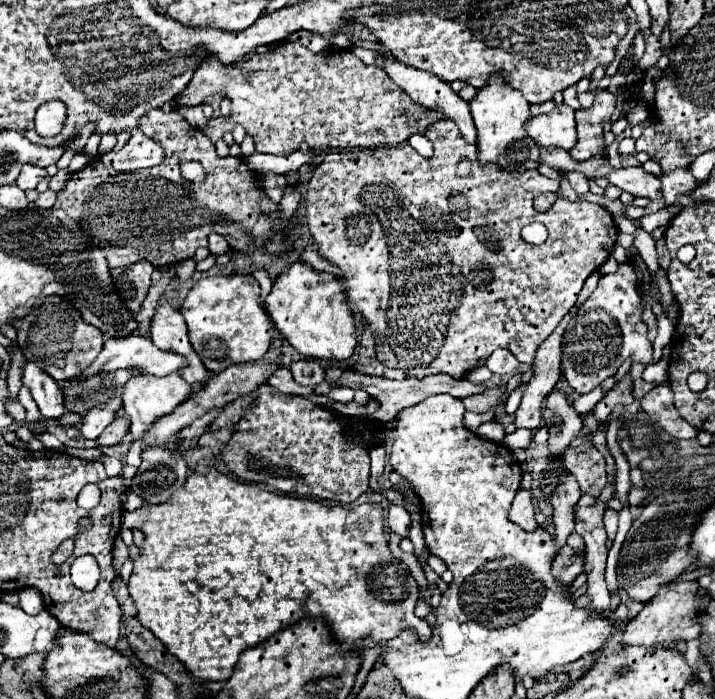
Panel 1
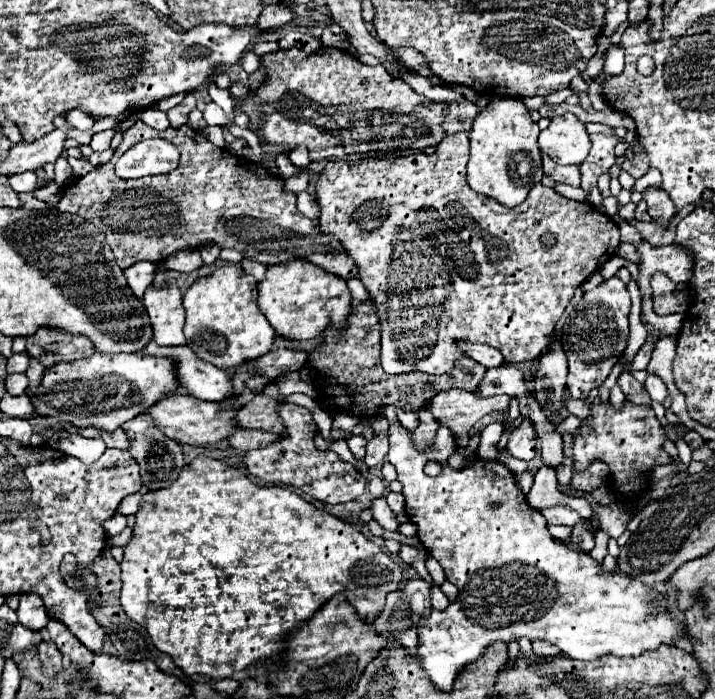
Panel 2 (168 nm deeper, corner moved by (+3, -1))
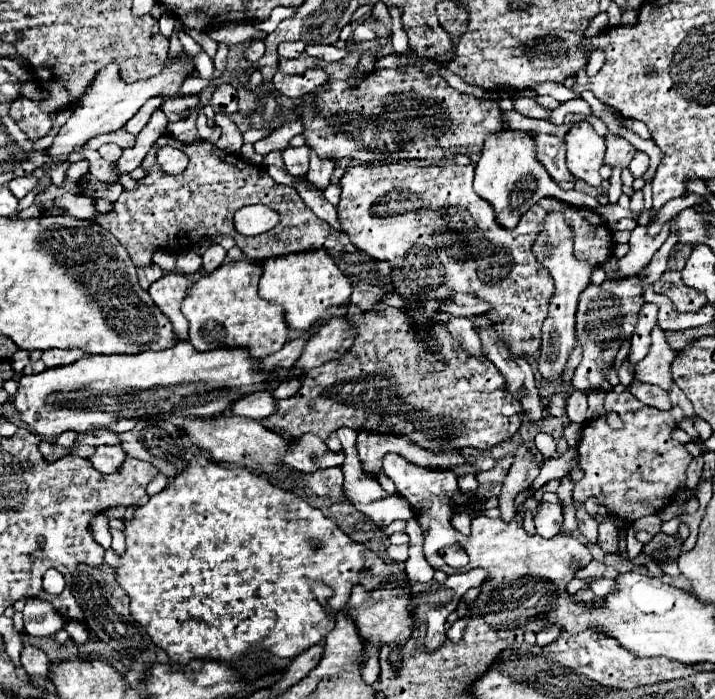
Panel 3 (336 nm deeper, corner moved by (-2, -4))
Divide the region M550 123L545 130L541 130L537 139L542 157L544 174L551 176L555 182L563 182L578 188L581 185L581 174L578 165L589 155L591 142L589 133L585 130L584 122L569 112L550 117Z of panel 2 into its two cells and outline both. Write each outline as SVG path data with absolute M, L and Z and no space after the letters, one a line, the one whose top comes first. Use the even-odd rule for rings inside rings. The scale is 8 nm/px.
M569 112L550 117L550 123L545 130L541 130L537 139L540 152L551 158L552 162L561 165L579 165L589 155L591 142L589 133L585 130L584 122Z
M541 154L544 174L551 176L555 182L563 182L578 188L581 185L581 174L578 165L561 165L552 162L546 154Z

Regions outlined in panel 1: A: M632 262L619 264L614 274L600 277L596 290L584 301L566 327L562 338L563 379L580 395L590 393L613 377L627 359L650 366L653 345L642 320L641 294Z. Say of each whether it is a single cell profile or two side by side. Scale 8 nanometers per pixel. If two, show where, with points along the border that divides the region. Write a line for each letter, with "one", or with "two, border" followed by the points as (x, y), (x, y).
A: one

